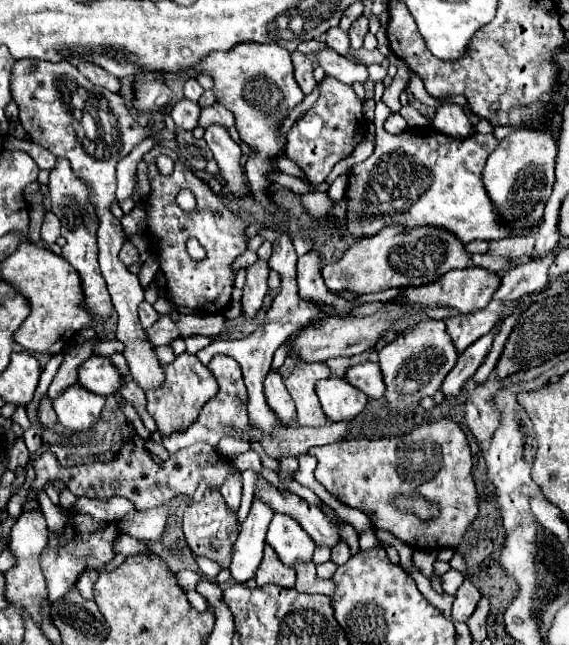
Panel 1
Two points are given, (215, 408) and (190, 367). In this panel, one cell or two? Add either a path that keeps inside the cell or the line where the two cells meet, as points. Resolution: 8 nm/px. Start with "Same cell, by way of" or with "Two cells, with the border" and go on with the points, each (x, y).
Two cells, with the border (162, 437), (186, 432), (186, 429), (198, 418), (202, 407), (214, 395), (218, 394), (216, 378), (207, 366)

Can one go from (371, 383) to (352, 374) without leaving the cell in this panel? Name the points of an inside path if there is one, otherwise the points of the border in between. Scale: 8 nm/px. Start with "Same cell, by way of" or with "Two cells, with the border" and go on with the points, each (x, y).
Same cell, by way of (372, 376)

